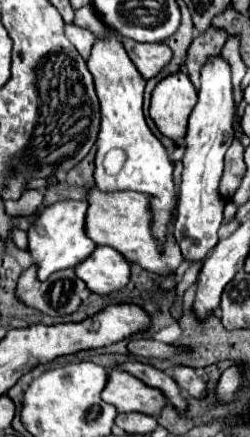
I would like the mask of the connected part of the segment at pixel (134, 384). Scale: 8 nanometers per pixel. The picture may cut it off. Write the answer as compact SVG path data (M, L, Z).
M116 368L108 370L102 400L116 406L118 412L140 412L148 416L158 414L166 406L166 398L158 390L150 390L142 380Z

